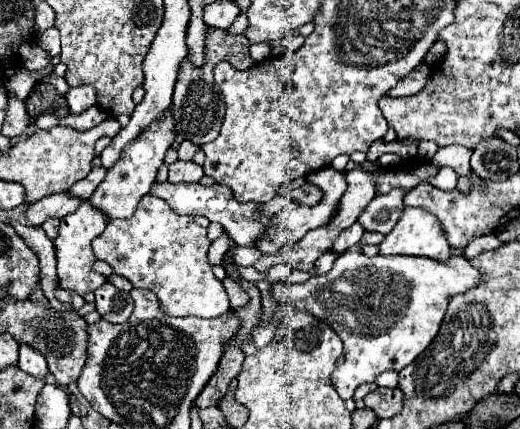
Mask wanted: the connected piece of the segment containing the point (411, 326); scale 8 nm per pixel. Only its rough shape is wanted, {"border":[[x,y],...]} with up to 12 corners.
{"border":[[360,245],[306,283],[276,283],[280,309],[344,343],[342,399],[402,371],[438,335],[452,295],[482,283],[464,255],[376,255]]}

